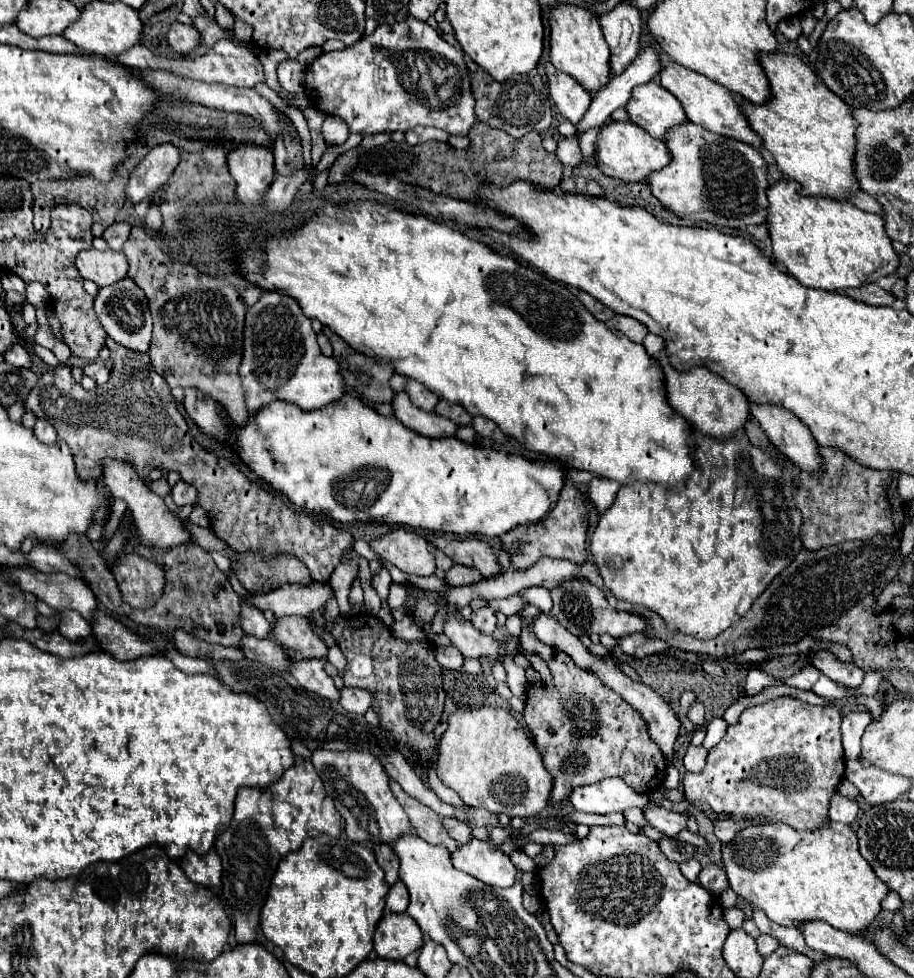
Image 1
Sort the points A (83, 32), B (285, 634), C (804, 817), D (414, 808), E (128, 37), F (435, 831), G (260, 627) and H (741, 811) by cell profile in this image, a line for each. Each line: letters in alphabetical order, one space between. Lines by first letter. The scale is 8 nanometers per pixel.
A E
B
C H
D F
G

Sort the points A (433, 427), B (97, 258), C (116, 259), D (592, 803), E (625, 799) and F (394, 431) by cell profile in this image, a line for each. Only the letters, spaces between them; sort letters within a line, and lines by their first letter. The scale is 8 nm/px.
A
B C
D E
F

